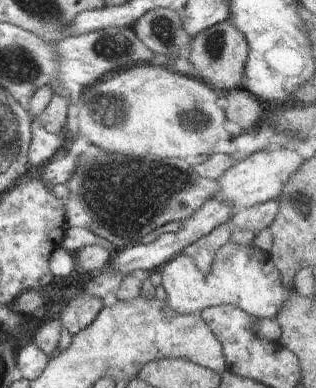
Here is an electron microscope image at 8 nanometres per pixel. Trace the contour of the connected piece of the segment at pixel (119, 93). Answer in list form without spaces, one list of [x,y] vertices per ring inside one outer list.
[[[141,64],[115,71],[86,89],[76,90],[73,104],[70,104],[66,129],[74,136],[86,136],[89,144],[103,148],[107,152],[123,156],[147,156],[153,154],[160,159],[181,159],[187,156],[212,154],[217,142],[232,140],[225,129],[227,120],[223,110],[221,94],[197,77],[187,77],[177,73],[168,64]]]

